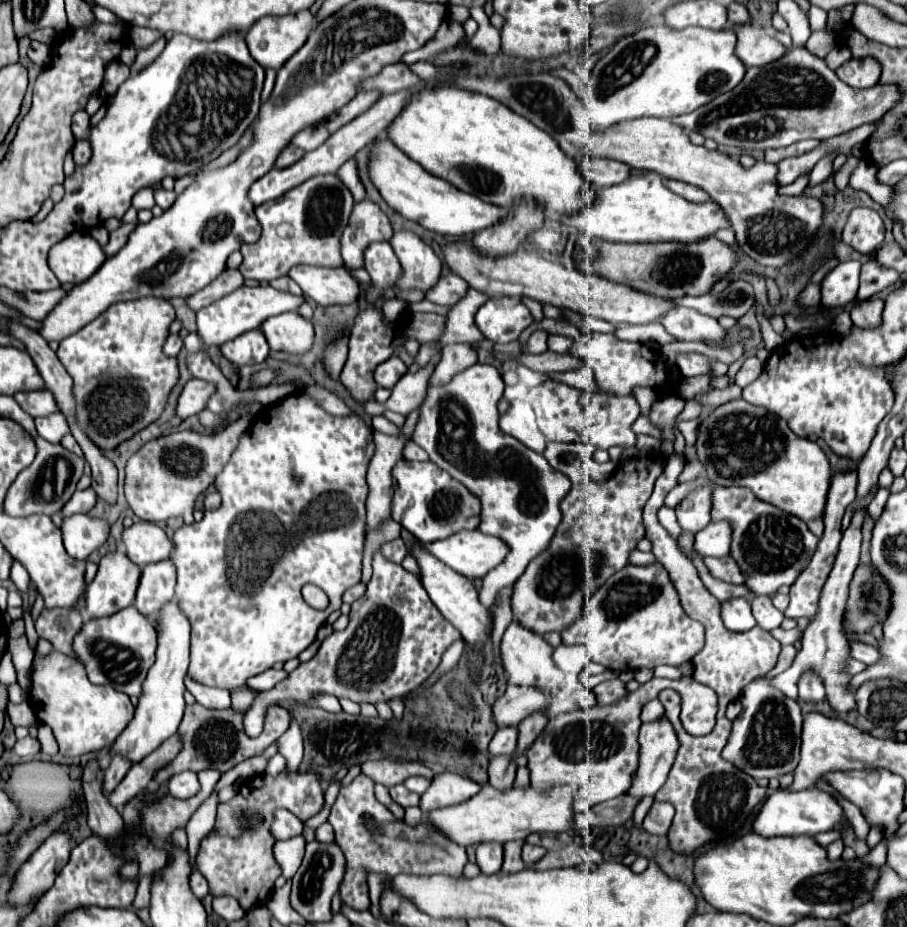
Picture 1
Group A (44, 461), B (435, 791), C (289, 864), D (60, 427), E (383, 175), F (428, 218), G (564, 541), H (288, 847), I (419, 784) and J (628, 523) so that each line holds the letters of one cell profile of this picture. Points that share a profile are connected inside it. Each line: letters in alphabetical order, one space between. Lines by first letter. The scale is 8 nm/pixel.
A
B
C H
D
E F
G J
I

